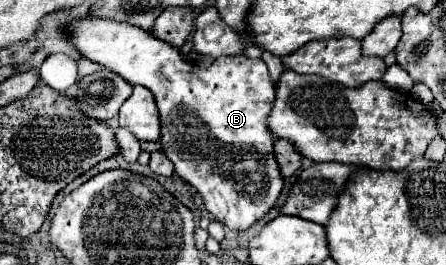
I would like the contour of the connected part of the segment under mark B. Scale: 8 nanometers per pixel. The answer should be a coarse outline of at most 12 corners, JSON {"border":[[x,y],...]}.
{"border":[[83,19],[87,59],[153,93],[175,173],[231,231],[285,181],[263,59],[201,69],[151,33]]}

